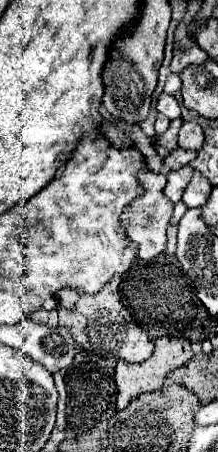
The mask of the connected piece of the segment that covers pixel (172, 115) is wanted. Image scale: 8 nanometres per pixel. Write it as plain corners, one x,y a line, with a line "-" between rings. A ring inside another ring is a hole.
162,93
162,95
158,97
158,105
156,105
156,109
158,109
160,113
164,113
168,119
176,119
176,117
180,117
180,103
178,103
172,95

